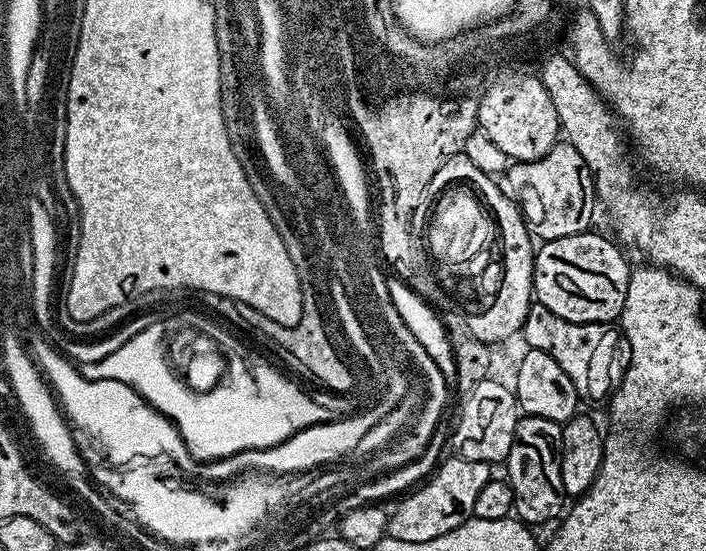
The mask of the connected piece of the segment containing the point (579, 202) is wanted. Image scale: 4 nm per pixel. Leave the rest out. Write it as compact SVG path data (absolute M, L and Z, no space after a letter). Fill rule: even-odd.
M558 142L537 160L525 164L513 163L506 173L506 179L507 187L533 237L541 241L566 238L593 227L592 215L596 208L598 212L596 183L592 181L592 171L586 166L582 154L578 154L570 143Z

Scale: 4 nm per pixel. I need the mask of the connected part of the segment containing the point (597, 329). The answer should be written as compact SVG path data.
M533 303L522 329L525 345L534 350L542 350L570 374L581 401L607 401L616 393L616 387L624 381L630 362L630 342L619 327L607 324L579 324L566 318L558 318L546 306Z

